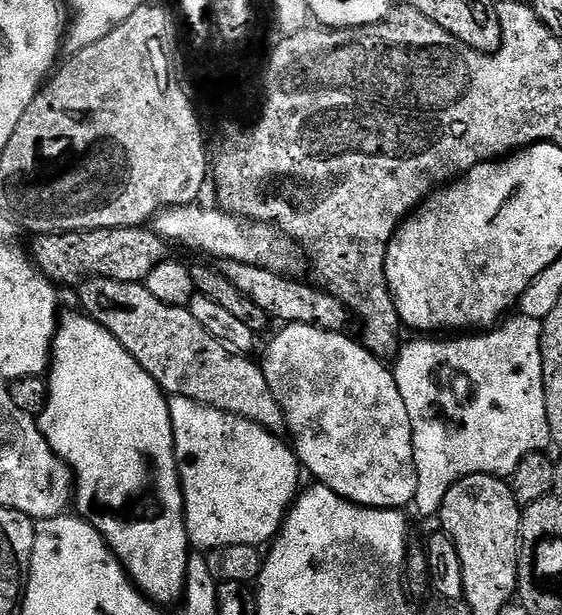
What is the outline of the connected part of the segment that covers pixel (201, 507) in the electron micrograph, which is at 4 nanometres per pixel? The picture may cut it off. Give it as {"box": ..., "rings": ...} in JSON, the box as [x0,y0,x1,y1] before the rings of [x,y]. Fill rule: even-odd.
{"box":[169,396,300,552],"rings":[[[174,396],[169,399],[169,404],[170,415],[172,416],[172,432],[174,433],[174,451],[178,461],[178,475],[182,481],[186,531],[190,537],[191,547],[195,551],[202,550],[201,552],[209,552],[216,548],[228,548],[232,544],[248,544],[249,546],[259,548],[265,547],[281,530],[283,521],[300,490],[300,485],[298,486],[300,463],[297,454],[292,449],[291,443],[289,441],[281,442],[283,439],[279,435],[273,434],[271,430],[265,430],[258,422],[249,422],[246,418],[229,414],[223,410],[217,410],[211,406],[205,406],[196,400]]]}

